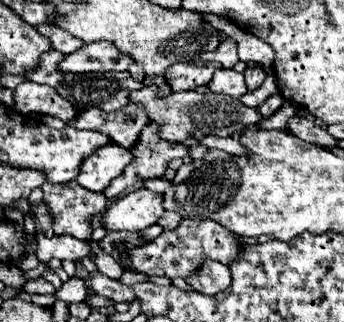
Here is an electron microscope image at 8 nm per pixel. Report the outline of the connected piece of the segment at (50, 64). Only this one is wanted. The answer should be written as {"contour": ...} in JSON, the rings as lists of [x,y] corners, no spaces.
{"contour":[[[52,49],[42,53],[40,61],[38,61],[38,67],[28,71],[28,73],[24,73],[24,77],[34,81],[34,83],[40,83],[40,85],[56,87],[64,79],[64,73],[56,71],[56,63],[60,61],[60,57],[64,57],[64,55],[60,55],[58,51],[52,51]]]}

